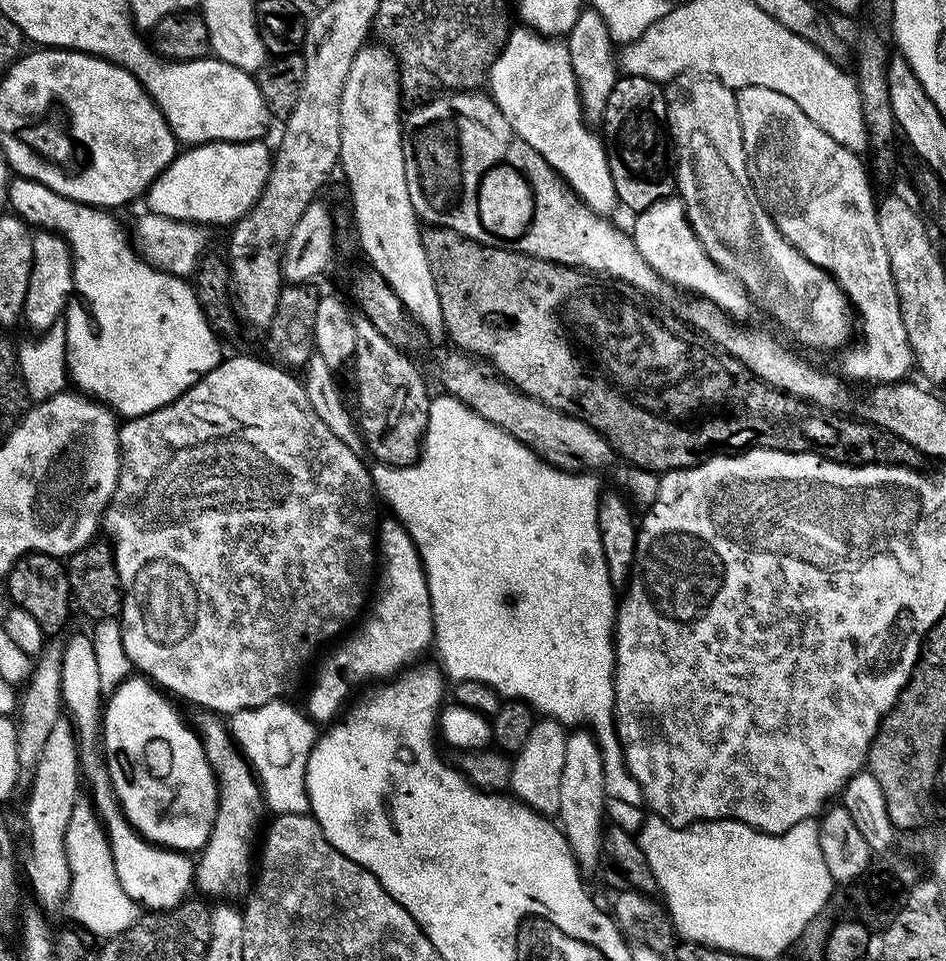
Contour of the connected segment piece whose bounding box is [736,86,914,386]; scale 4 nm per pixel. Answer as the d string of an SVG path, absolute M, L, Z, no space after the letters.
M746 86L736 92L736 105L748 159L748 173L762 206L770 214L780 233L807 260L829 273L840 285L855 315L856 312L860 315L860 328L864 331L864 348L858 349L857 352L845 351L839 371L849 381L865 380L868 386L903 381L907 377L904 375L914 368L914 357L906 326L902 322L900 299L894 274L890 270L890 258L882 242L882 230L878 230L878 200L875 195L872 197L873 181L866 164L864 169L864 164L860 161L863 159L857 153L846 150L846 146L834 142L834 138L830 138L826 130L818 130L818 126L814 126L814 122L810 122L810 118L802 114L801 108L791 98L786 98L786 94L778 94L778 90Z

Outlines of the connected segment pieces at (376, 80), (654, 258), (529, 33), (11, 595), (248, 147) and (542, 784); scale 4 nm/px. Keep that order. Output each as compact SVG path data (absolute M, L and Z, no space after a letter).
M371 44L358 50L350 74L346 74L346 86L342 86L338 168L341 173L344 171L352 191L356 236L361 250L368 255L367 263L386 278L390 290L398 294L409 316L425 335L442 338L444 311L430 262L426 262L420 237L422 224L416 218L414 206L410 206L410 190L406 190L398 61L387 47Z
M673 194L654 202L654 206L646 206L646 210L635 213L633 220L636 221L630 227L630 235L638 246L638 254L642 254L642 258L646 258L650 266L654 266L665 284L673 289L693 292L693 297L717 304L733 321L744 322L748 311L753 311L753 301L735 278L723 272L704 253L704 247L692 232L688 215L684 213L684 201L679 195Z
M527 26L513 27L508 33L508 41L492 67L488 69L487 87L493 102L506 114L510 126L526 141L554 171L560 174L564 183L580 197L583 203L601 214L611 213L612 207L617 207L616 187L610 174L608 154L604 141L599 135L591 132L589 121L584 119L584 108L580 104L578 82L574 78L574 66L570 66L570 54L567 43L551 36L542 36Z
M27 552L14 562L6 577L7 599L26 614L32 615L42 626L45 637L56 638L56 635L68 624L68 615L74 612L74 603L70 582L67 578L65 561L59 556L45 552Z
M213 140L210 144L198 144L183 149L166 166L166 170L148 188L146 193L147 211L174 218L175 220L189 220L191 224L225 224L231 226L249 212L258 202L262 190L268 181L272 169L273 153L259 140Z
M540 718L530 730L530 738L526 738L526 742L522 742L522 746L514 753L511 795L541 816L552 818L558 813L558 801L562 791L562 766L566 766L567 737L565 725L551 718Z

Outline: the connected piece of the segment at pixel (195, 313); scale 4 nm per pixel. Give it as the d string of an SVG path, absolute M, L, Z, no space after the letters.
M23 178L13 179L11 183L9 183L6 204L7 207L12 207L9 209L11 209L15 215L20 216L23 220L27 220L29 225L35 226L40 230L56 232L59 236L63 236L64 241L70 246L70 250L72 251L72 265L74 266L75 295L68 301L62 340L63 343L68 345L68 374L71 383L75 385L83 395L108 405L108 407L116 413L117 417L131 418L134 416L145 416L154 410L158 410L162 406L173 404L175 400L179 400L183 392L187 392L188 389L195 386L210 370L217 368L222 359L220 340L218 338L220 336L217 330L208 324L206 314L203 313L202 306L196 297L195 287L193 287L185 277L163 272L162 269L156 268L153 264L148 263L147 259L130 243L129 233L128 236L124 233L123 226L112 217L115 215L113 215L111 211L103 208L95 208L89 204L83 204L82 202L74 202L70 198L66 198L62 194L58 194L54 190L42 186L38 182L25 180Z

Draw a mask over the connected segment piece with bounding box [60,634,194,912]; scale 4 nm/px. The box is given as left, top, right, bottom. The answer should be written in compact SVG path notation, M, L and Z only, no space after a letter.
M91 635L72 636L63 645L60 655L62 666L62 698L64 707L75 723L76 740L80 749L80 775L92 783L91 803L96 809L104 832L108 835L110 854L114 858L114 870L122 890L140 905L141 909L168 912L189 899L194 888L194 864L185 853L151 844L137 832L136 827L124 817L120 801L112 788L108 773L108 761L102 747L102 701L106 689L98 678L98 662L94 655Z

